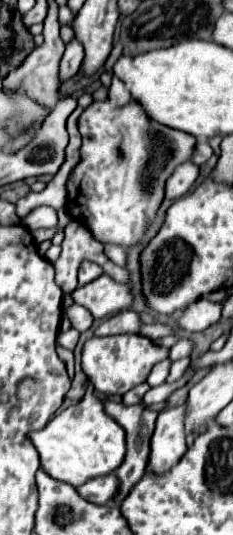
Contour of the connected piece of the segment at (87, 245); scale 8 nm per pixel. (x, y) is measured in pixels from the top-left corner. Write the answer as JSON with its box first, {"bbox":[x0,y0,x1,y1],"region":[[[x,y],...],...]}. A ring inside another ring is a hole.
{"bbox":[54,221,128,293],"region":[[[72,221],[68,225],[68,229],[64,231],[64,241],[62,241],[62,253],[60,257],[54,261],[54,269],[56,269],[56,283],[62,287],[64,293],[74,291],[74,287],[78,285],[76,273],[80,263],[88,259],[98,263],[104,273],[108,273],[114,281],[118,283],[126,283],[128,281],[128,273],[126,269],[114,265],[102,251],[102,243],[96,241],[92,237],[92,233],[88,231],[86,225],[82,225],[80,221]]]}

